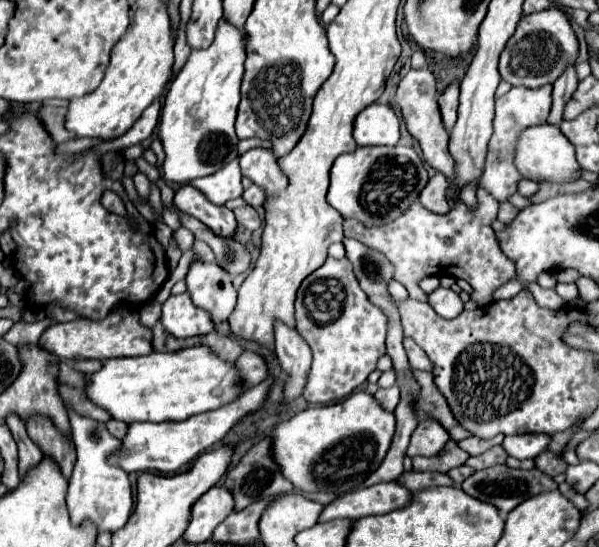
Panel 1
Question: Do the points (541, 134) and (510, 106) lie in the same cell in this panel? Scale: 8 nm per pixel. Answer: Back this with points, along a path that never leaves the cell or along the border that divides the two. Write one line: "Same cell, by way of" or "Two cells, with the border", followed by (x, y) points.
Two cells, with the border (523, 177), (523, 175), (517, 170), (515, 164), (515, 150), (520, 133), (524, 131), (525, 128), (533, 127), (536, 125), (543, 125), (547, 122)

